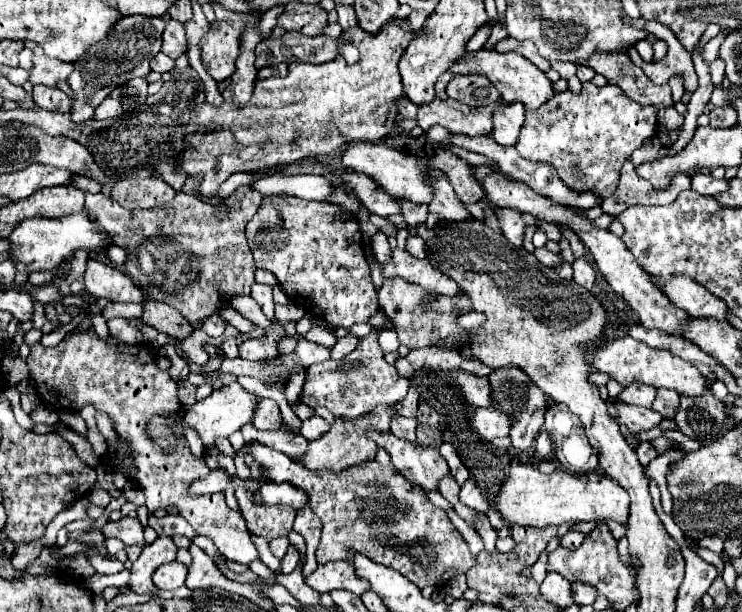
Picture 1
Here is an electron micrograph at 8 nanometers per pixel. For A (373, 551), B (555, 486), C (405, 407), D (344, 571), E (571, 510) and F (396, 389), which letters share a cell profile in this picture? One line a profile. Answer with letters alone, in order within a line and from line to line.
A
B E
C
D
F

